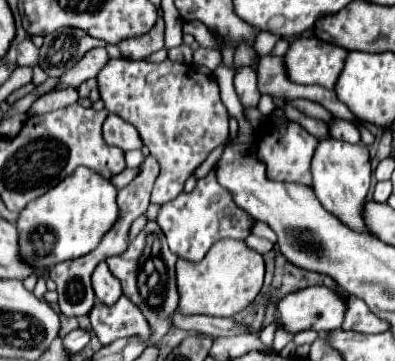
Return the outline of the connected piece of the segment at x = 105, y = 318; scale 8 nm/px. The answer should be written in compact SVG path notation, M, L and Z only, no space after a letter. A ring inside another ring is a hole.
M121 295L121 299L113 307L105 307L103 303L95 303L89 313L93 333L99 337L101 345L109 345L115 339L141 335L143 339L151 333L141 311Z

